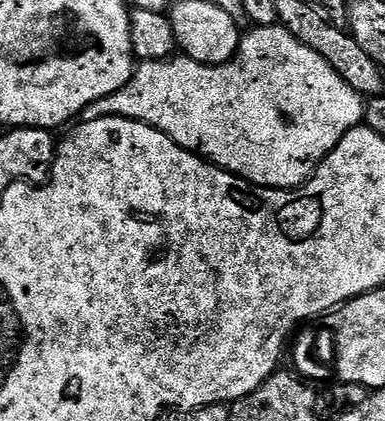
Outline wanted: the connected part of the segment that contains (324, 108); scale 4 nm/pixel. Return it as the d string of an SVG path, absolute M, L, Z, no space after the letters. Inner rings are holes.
M280 24L271 27L258 26L250 30L250 34L248 31L242 37L236 56L222 66L208 66L184 56L166 58L163 62L141 62L134 69L131 80L123 89L85 109L84 121L90 122L100 118L130 118L163 132L184 150L200 154L206 162L212 162L213 165L231 172L236 178L241 178L253 186L266 186L272 190L297 190L312 178L313 173L321 167L322 160L337 147L339 140L343 140L347 132L364 123L366 99L362 98L359 92L355 92L355 88L351 88L351 84L347 84L347 80L343 80L343 76L339 76L339 72L335 72L335 68L331 68L331 64L327 64L327 60L323 60L319 52L311 52L307 44L299 44L299 40L295 40L295 36L291 36L291 32L287 32L284 26Z

